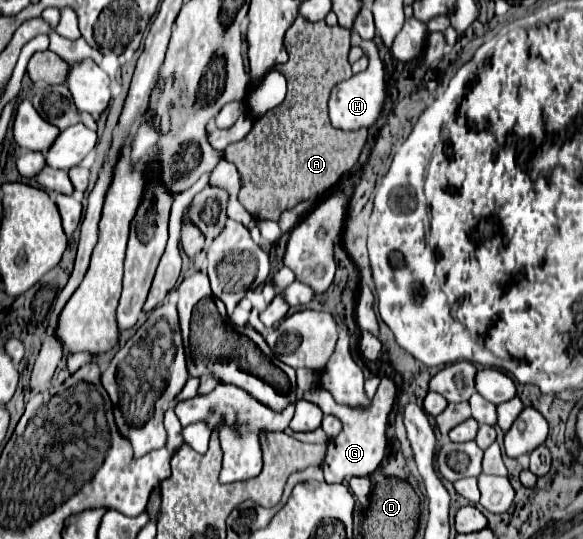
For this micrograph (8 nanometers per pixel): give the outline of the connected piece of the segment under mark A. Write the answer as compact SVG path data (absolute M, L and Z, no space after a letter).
M297 18L293 26L285 32L285 48L289 52L289 62L283 68L283 74L287 78L287 96L281 102L281 106L269 110L265 116L255 118L251 132L227 146L225 150L225 160L233 162L237 170L241 172L241 192L239 192L239 202L245 206L245 210L259 220L279 220L283 210L289 210L297 206L299 202L317 198L331 190L339 178L349 172L357 160L359 154L365 146L367 140L367 130L337 130L329 122L327 114L327 100L333 84L347 80L351 76L351 64L347 62L347 52L351 46L351 32L341 26L327 26L323 20L321 22L307 22L303 18Z

